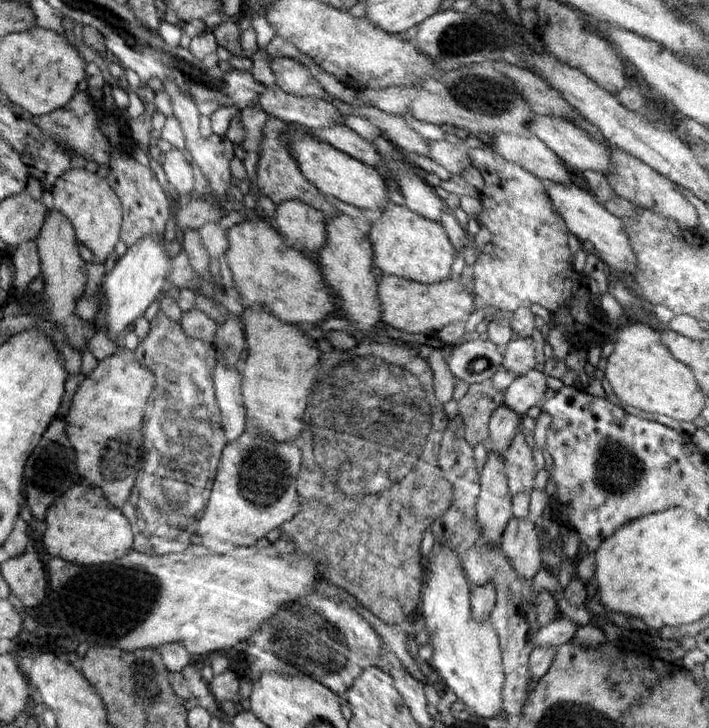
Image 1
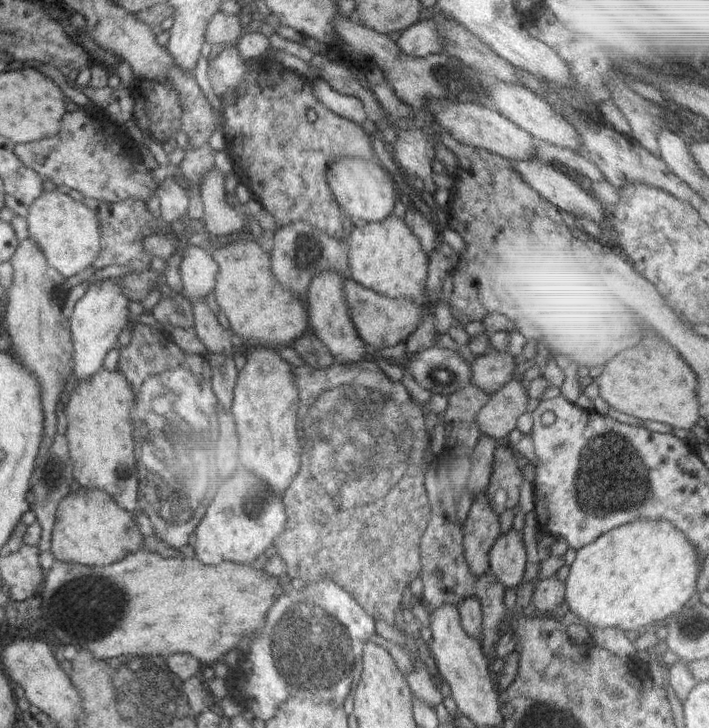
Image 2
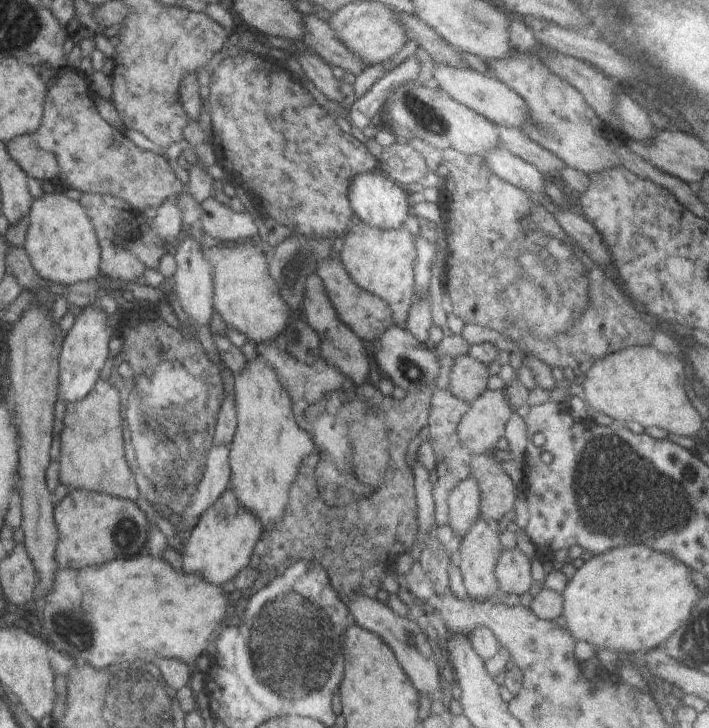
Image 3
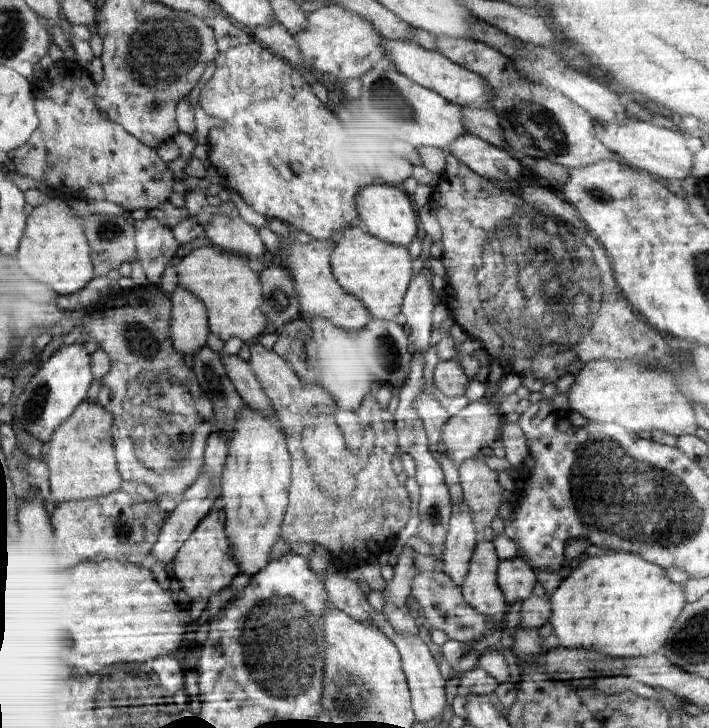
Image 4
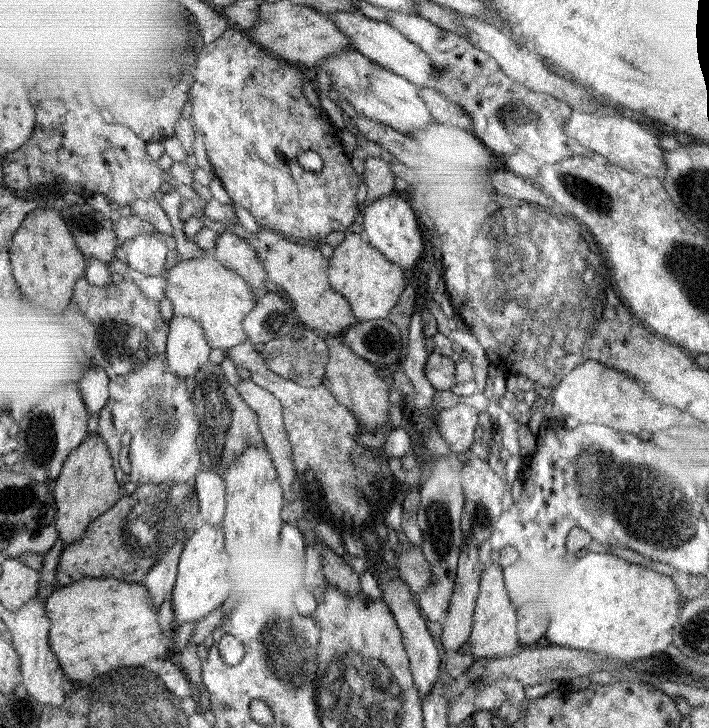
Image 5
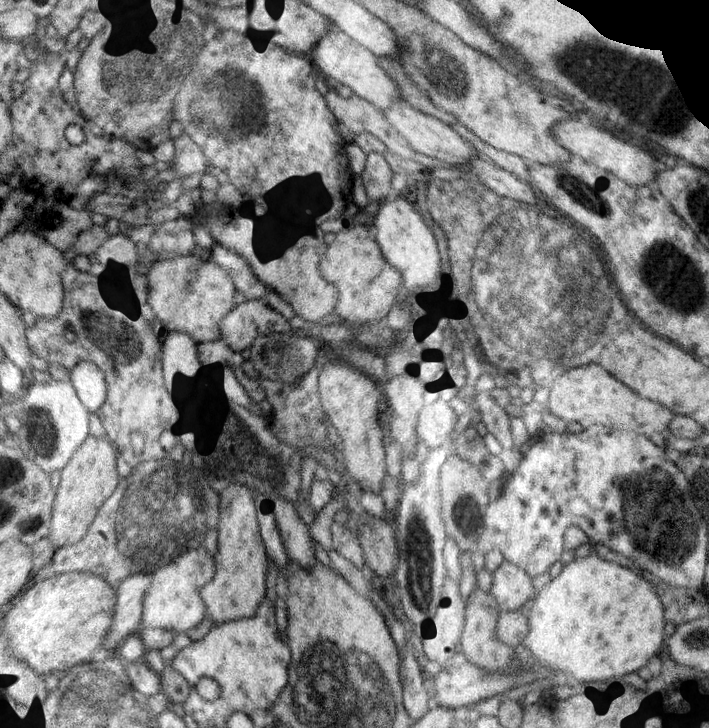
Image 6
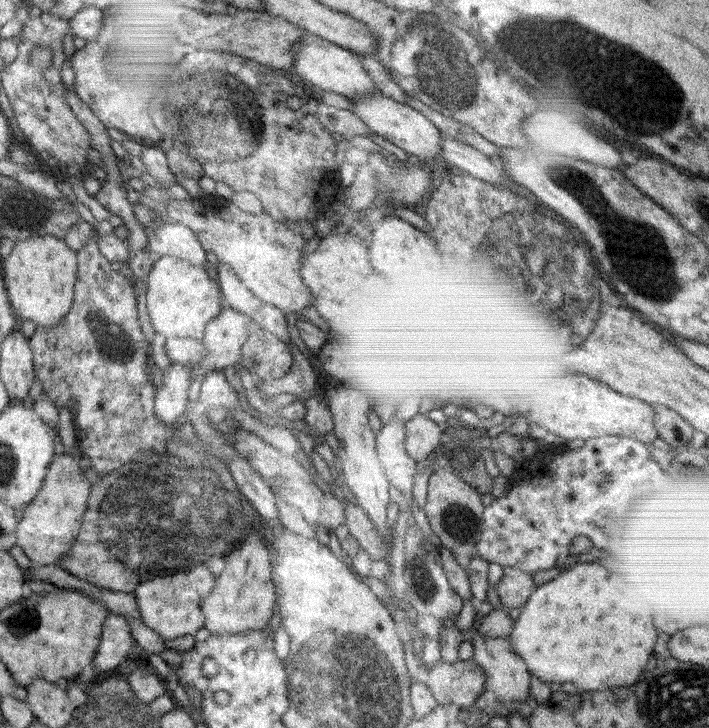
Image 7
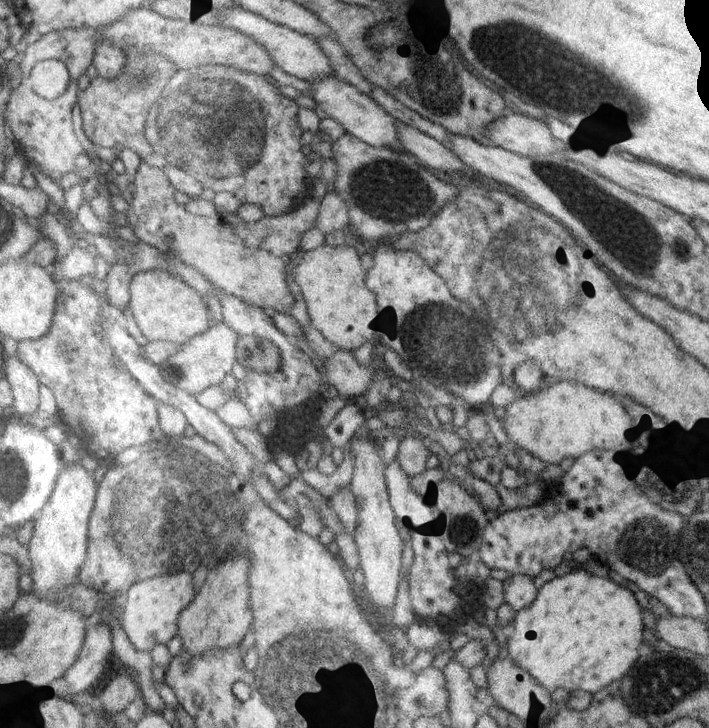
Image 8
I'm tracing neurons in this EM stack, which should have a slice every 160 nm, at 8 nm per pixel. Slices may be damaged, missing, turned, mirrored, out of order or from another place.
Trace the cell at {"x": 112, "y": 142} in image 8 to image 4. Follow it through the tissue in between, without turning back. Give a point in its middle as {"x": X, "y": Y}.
{"x": 153, "y": 57}

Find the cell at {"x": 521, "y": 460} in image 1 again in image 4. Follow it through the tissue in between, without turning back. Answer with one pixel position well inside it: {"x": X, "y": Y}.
{"x": 483, "y": 495}

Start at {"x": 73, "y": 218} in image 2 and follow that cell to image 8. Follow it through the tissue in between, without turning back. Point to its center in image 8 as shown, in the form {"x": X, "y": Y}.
{"x": 17, "y": 300}

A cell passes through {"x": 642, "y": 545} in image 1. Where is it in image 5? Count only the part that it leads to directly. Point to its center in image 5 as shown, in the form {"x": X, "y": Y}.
{"x": 605, "y": 604}

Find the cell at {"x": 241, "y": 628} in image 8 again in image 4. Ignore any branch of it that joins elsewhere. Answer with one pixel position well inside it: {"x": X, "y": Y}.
{"x": 255, "y": 484}

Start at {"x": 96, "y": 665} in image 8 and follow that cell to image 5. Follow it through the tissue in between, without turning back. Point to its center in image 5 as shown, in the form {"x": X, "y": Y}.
{"x": 160, "y": 582}

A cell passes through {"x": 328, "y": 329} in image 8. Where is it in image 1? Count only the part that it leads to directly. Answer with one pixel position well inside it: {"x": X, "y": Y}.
{"x": 416, "y": 249}

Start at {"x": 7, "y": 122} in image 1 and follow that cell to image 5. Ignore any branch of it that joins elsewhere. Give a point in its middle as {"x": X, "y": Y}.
{"x": 3, "y": 299}

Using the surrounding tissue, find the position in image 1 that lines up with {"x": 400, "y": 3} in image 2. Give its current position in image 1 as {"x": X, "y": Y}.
{"x": 392, "y": 13}

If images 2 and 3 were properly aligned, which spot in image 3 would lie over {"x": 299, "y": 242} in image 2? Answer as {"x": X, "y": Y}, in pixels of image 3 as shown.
{"x": 306, "y": 234}

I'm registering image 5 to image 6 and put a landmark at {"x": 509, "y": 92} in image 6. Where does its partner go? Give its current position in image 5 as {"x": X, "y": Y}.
{"x": 505, "y": 90}

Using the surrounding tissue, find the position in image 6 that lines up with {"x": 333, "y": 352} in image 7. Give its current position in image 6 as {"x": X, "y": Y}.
{"x": 336, "y": 347}

